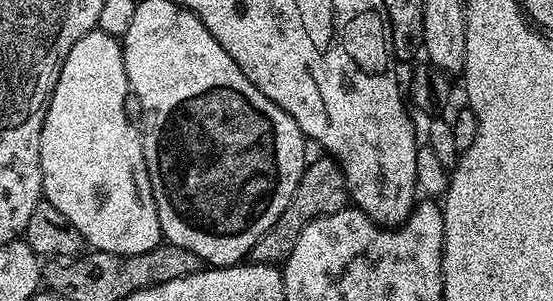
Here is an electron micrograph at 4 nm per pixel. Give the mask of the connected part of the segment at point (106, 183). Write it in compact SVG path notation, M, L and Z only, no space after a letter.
M99 28L83 35L83 39L79 39L79 43L75 43L75 47L71 47L71 51L63 63L63 71L59 71L59 79L55 83L52 95L49 96L49 106L45 109L45 122L41 128L41 138L39 139L39 159L41 160L41 191L44 200L53 205L55 211L59 211L59 215L63 215L69 220L82 242L99 253L114 253L120 257L131 257L151 251L156 245L162 244L163 238L159 223L159 211L155 207L155 195L151 191L151 179L141 146L141 135L138 126L134 122L133 125L129 122L129 113L125 110L125 100L130 100L131 90L121 47L122 42L118 38L107 35Z

